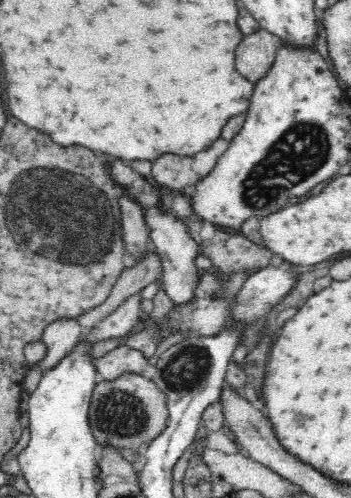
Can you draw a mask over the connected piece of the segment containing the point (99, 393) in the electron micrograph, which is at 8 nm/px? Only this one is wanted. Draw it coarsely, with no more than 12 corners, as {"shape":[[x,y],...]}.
{"shape":[[142,374],[98,380],[88,421],[131,461],[162,431],[165,393]]}

